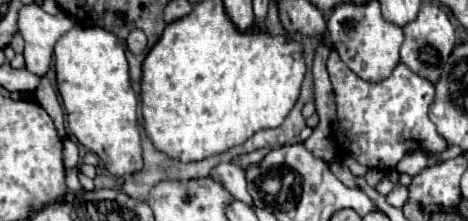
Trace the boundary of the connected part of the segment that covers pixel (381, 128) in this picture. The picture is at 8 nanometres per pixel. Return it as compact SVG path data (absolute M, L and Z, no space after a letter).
M333 49L327 59L327 73L335 93L339 121L335 141L341 151L355 157L361 165L379 171L393 171L403 159L403 153L443 153L449 147L429 121L429 105L433 103L435 87L431 81L411 73L407 65L399 63L387 79L369 83L357 77Z

